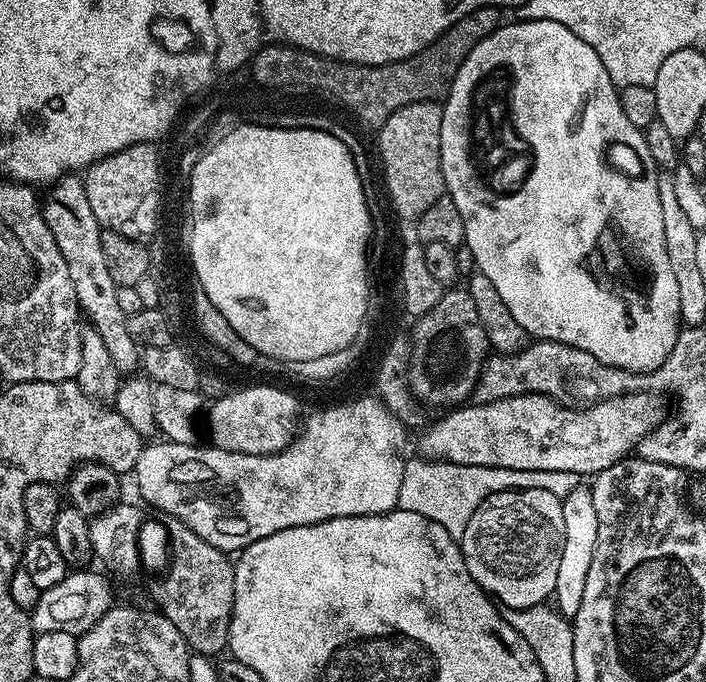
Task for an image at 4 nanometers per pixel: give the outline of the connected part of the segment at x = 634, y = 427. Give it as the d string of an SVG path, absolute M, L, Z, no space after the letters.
M630 392L587 406L565 406L551 396L514 395L506 399L466 404L436 421L420 438L419 452L425 459L452 461L460 465L522 470L523 472L576 473L590 478L609 469L614 462L625 459L639 445L640 440L660 421L659 404L648 392Z

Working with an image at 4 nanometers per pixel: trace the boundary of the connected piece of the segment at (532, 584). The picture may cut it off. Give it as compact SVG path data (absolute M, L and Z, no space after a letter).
M537 488L499 492L483 500L466 522L464 535L458 540L466 566L480 587L501 605L528 608L555 593L566 538L560 501L550 490Z

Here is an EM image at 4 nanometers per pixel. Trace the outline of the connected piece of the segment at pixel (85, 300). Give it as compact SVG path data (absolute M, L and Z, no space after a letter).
M76 174L64 175L45 192L48 193L43 193L42 207L46 224L70 266L70 280L74 282L74 294L80 303L81 313L91 327L98 330L120 373L135 373L142 364L142 348L130 334L129 316L122 314L122 305L118 303L118 286L114 278L110 278L110 266L106 266L106 254L102 254L102 229L98 218L94 218L94 210L90 210L83 179Z

